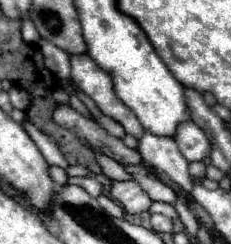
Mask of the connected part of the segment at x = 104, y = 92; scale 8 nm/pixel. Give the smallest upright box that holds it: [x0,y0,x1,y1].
[70,54,144,138]

